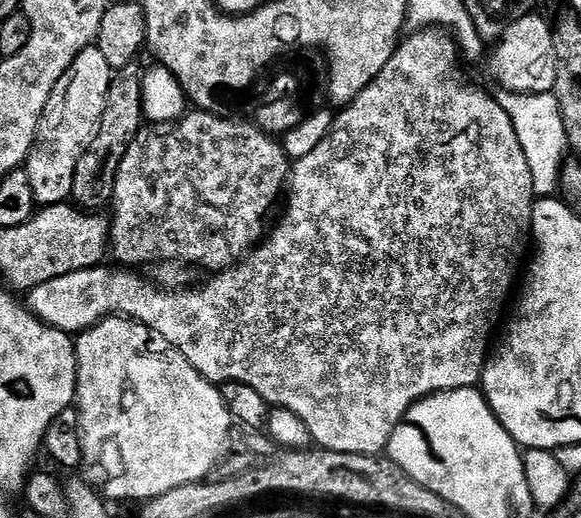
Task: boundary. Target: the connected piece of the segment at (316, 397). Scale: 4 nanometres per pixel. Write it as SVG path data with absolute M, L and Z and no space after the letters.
M440 27L414 31L402 39L397 45L397 53L391 62L387 62L387 66L383 66L375 82L371 82L371 86L367 86L359 98L344 105L336 113L332 128L319 142L319 146L292 165L287 199L284 201L285 217L278 222L277 229L274 232L272 229L244 260L226 268L224 272L210 275L209 281L202 288L189 288L186 292L151 292L137 275L131 273L134 271L98 266L53 278L50 282L43 282L30 289L25 298L29 311L49 327L73 336L110 316L118 315L134 320L151 329L154 337L183 354L183 358L187 358L187 362L199 370L201 377L210 380L212 384L246 384L251 386L251 390L263 394L265 401L272 407L286 408L291 410L291 414L299 414L299 418L307 422L307 430L311 430L314 445L330 452L347 454L376 456L384 453L389 447L395 426L399 426L411 405L437 392L480 385L481 371L485 368L494 339L493 327L502 323L503 313L510 303L522 267L521 243L530 239L533 226L535 195L531 170L528 169L527 159L519 146L511 120L493 94L457 80L457 58L459 60L459 51L453 36Z

